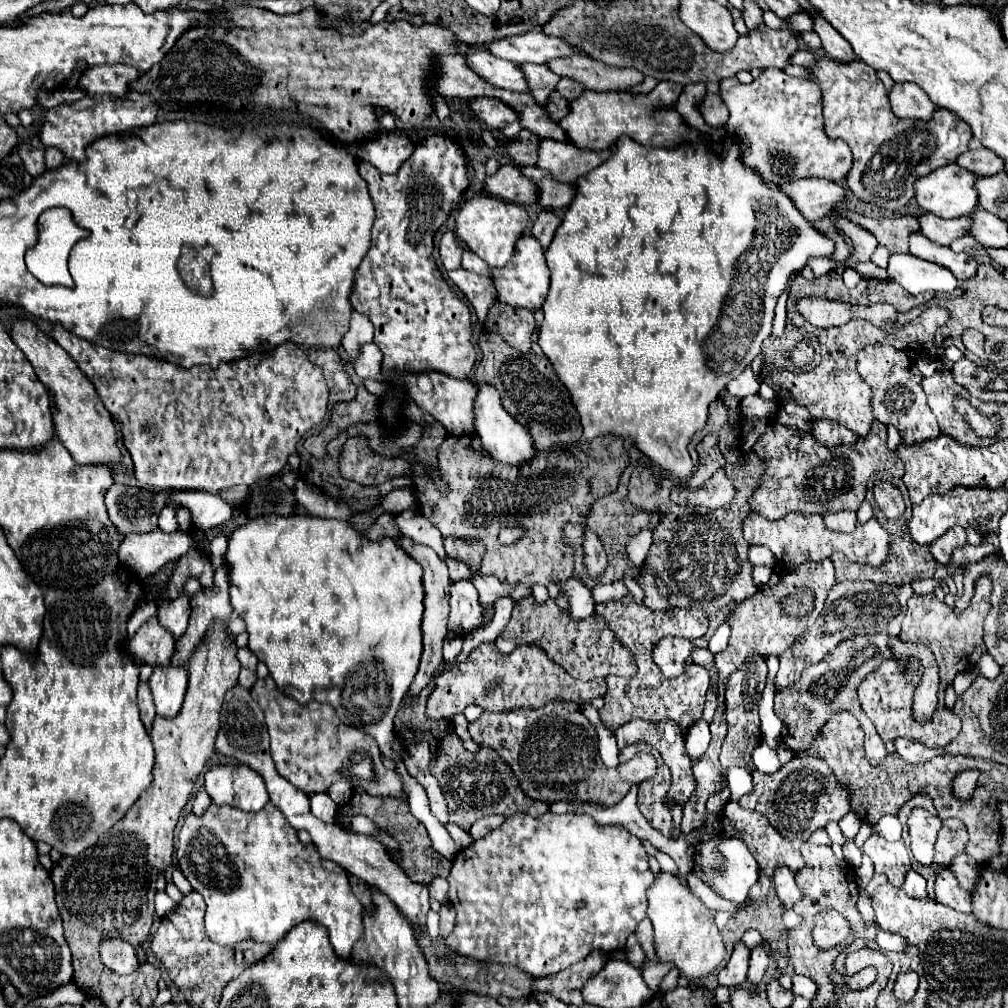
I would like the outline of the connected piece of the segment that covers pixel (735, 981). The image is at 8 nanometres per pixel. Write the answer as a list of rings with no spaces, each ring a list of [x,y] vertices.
[[[738,942],[734,952],[732,952],[732,958],[730,962],[726,964],[726,968],[718,974],[718,982],[722,986],[730,986],[730,988],[738,988],[746,982],[746,970],[748,970],[748,948]]]

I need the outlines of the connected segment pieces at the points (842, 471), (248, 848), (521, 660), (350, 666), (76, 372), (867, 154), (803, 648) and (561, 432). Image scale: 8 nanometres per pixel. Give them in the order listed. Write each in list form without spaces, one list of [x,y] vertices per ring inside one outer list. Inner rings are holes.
[[[876,420],[870,432],[854,446],[822,446],[812,432],[800,434],[796,428],[770,422],[766,432],[752,448],[764,462],[766,470],[760,476],[758,488],[748,498],[754,512],[768,520],[780,520],[788,512],[826,514],[840,510],[858,510],[864,500],[866,484],[874,474],[892,474],[902,478],[902,460],[886,446],[886,426]]]
[[[268,802],[260,812],[242,812],[238,808],[218,808],[210,804],[202,818],[188,814],[180,830],[180,844],[176,850],[180,870],[190,880],[192,888],[204,896],[206,902],[206,932],[212,942],[220,946],[234,946],[244,940],[254,940],[274,948],[286,932],[310,920],[328,930],[334,952],[348,960],[352,948],[362,940],[364,908],[352,894],[346,870],[330,860],[322,860],[314,846],[304,846],[296,830],[288,824],[278,808]]]
[[[484,642],[470,652],[466,662],[452,664],[438,676],[436,690],[428,698],[426,714],[430,720],[452,720],[456,714],[464,712],[468,704],[478,704],[490,712],[502,712],[512,708],[540,708],[554,700],[586,704],[598,696],[604,696],[600,682],[574,680],[534,644],[518,646],[512,654],[502,654],[494,642]]]
[[[268,514],[268,516],[260,516],[256,520],[250,520],[248,524],[236,528],[228,540],[228,548],[224,554],[224,564],[228,566],[228,578],[230,578],[230,604],[234,610],[244,610],[242,612],[242,620],[246,622],[246,632],[248,632],[248,648],[258,656],[258,660],[262,660],[268,670],[270,676],[274,678],[278,690],[290,698],[294,698],[300,704],[308,704],[310,700],[316,702],[328,702],[336,708],[338,718],[344,724],[350,724],[354,728],[364,730],[366,734],[370,734],[378,746],[380,752],[390,758],[392,762],[396,762],[396,772],[402,776],[402,784],[404,784],[404,792],[408,794],[408,804],[410,804],[410,812],[426,826],[428,836],[432,838],[432,844],[436,848],[436,852],[440,852],[444,858],[452,860],[456,856],[456,846],[454,840],[450,838],[448,830],[444,824],[440,824],[428,806],[428,796],[424,786],[406,770],[404,758],[402,754],[394,752],[394,716],[400,708],[402,698],[408,694],[408,688],[418,672],[418,664],[420,664],[420,654],[422,654],[422,630],[420,630],[420,622],[422,622],[422,600],[424,600],[424,588],[422,588],[422,568],[420,564],[410,558],[394,540],[390,538],[382,538],[380,542],[368,542],[366,536],[358,534],[348,522],[342,520],[334,520],[334,518],[318,518],[318,516],[292,516],[292,518],[282,518],[276,514]]]
[[[16,320],[12,328],[12,340],[26,354],[30,364],[36,370],[36,376],[52,394],[52,416],[56,426],[58,440],[66,446],[74,462],[78,464],[106,464],[116,466],[122,462],[122,452],[118,448],[118,434],[112,416],[104,408],[92,380],[84,376],[78,364],[70,358],[70,354],[60,348],[52,338],[48,338],[42,330],[38,330],[28,320]]]
[[[818,56],[816,64],[808,70],[822,90],[826,134],[830,138],[842,138],[852,150],[854,166],[846,182],[850,192],[862,202],[890,212],[902,210],[916,196],[916,180],[928,176],[936,168],[930,160],[946,160],[946,164],[950,164],[968,150],[972,138],[970,126],[950,110],[938,108],[930,122],[898,118],[892,112],[882,80],[866,62],[854,60],[846,66],[828,56]],[[952,132],[958,134],[958,144],[950,142]]]
[[[836,582],[826,598],[826,606],[818,616],[816,624],[810,630],[806,630],[790,650],[782,654],[780,672],[776,674],[776,688],[794,684],[806,666],[818,664],[830,650],[834,650],[840,642],[844,642],[850,636],[874,632],[898,636],[902,618],[906,614],[906,600],[912,594],[914,590],[910,584],[878,586],[874,582]]]
[[[492,332],[480,334],[478,348],[482,358],[474,370],[474,380],[488,382],[500,392],[502,406],[514,420],[518,420],[530,432],[536,450],[548,452],[554,442],[570,444],[582,438],[578,412],[570,402],[566,386],[558,380],[546,356],[540,356],[534,350],[526,354],[514,352],[514,348],[510,348],[498,334]]]

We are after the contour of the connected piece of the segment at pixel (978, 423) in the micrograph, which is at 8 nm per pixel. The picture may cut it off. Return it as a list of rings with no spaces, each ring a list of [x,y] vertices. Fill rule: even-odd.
[[[954,396],[954,410],[968,422],[980,437],[995,437],[1000,430],[1000,416],[980,414],[966,398]]]

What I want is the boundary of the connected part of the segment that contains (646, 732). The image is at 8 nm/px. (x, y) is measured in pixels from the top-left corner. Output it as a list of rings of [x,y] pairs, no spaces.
[[[630,720],[628,724],[620,726],[616,732],[616,740],[618,740],[618,748],[626,748],[630,744],[638,744],[638,742],[646,742],[652,748],[656,748],[660,752],[660,756],[664,758],[664,762],[668,764],[670,772],[672,772],[672,784],[668,790],[668,800],[674,804],[684,806],[690,796],[696,792],[696,780],[692,774],[692,766],[690,766],[690,758],[686,754],[686,738],[680,730],[680,726],[674,720],[660,720],[660,722],[650,722],[650,720]]]

